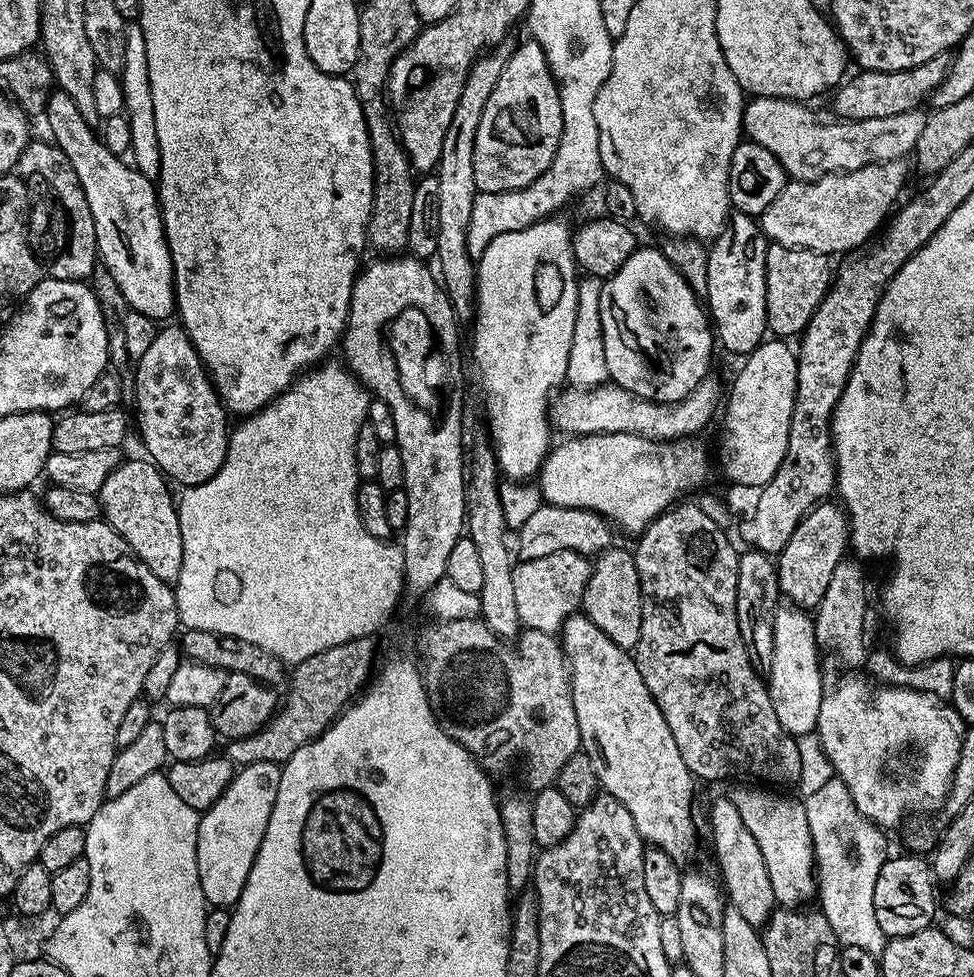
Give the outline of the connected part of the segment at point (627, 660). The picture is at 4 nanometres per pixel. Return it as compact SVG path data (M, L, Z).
M583 614L569 616L562 629L562 643L568 666L572 669L572 697L574 714L578 714L580 743L590 762L594 762L601 789L618 798L618 802L630 810L630 818L634 818L634 826L638 826L638 834L645 845L670 854L675 864L687 865L687 860L694 859L700 848L696 820L692 817L692 799L696 796L698 784L686 762L682 762L682 754L678 754L674 734L670 734L670 726L666 726L658 702L654 702L650 690L646 690L646 682L642 682L633 653L610 642L592 619Z

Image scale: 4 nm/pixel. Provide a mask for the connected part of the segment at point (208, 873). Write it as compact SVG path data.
M270 762L245 764L233 775L230 786L203 813L198 826L196 857L202 894L213 909L231 909L250 878L250 866L262 846L274 798L278 798L281 765Z

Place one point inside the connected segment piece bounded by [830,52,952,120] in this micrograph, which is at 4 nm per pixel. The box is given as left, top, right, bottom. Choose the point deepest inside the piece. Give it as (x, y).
(877, 94)

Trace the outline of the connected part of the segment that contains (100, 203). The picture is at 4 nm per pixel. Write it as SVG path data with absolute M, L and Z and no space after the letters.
M56 90L49 95L46 117L52 127L51 139L70 158L70 166L74 166L74 174L80 176L82 190L86 190L86 202L90 206L90 214L94 214L94 230L96 231L96 250L103 267L118 282L118 290L122 290L125 305L138 314L146 314L146 318L164 322L168 315L176 312L176 283L172 277L172 256L168 253L168 243L164 237L164 223L160 217L158 188L149 177L137 172L127 159L111 152L107 143L99 135L95 136L93 127L82 114L66 98L66 94Z

